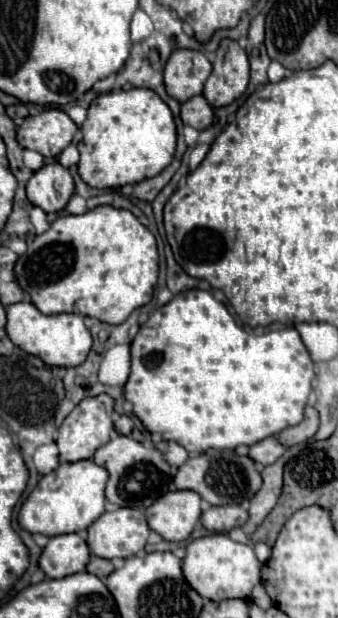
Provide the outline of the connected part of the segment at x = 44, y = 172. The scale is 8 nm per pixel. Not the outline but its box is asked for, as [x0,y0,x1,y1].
[28,162,74,212]

